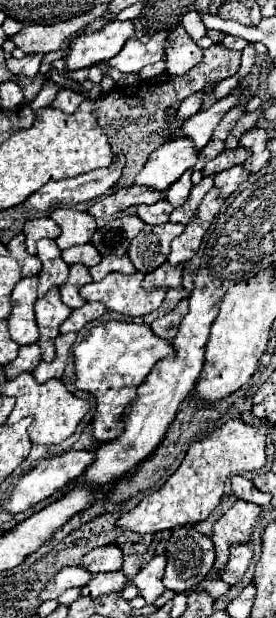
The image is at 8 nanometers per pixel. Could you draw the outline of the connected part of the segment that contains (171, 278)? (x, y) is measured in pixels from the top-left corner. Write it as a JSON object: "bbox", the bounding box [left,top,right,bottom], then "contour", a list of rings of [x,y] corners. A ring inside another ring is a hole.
{"bbox":[143,262,183,290],"contour":[[[163,262],[163,266],[159,266],[157,270],[145,274],[143,288],[145,290],[175,288],[181,284],[181,272],[183,272],[183,266],[171,266],[169,262]]]}

